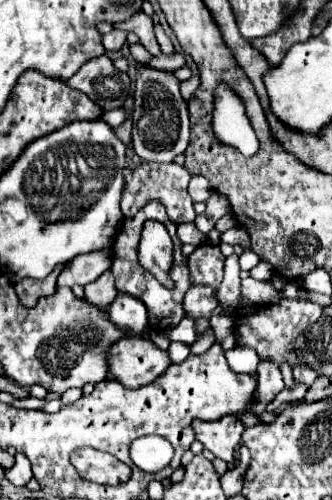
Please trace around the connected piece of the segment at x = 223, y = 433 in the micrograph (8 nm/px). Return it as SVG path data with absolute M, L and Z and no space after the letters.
M223 416L213 422L193 420L195 438L217 458L231 462L233 450L241 442L241 434L245 430L243 422L237 416Z

